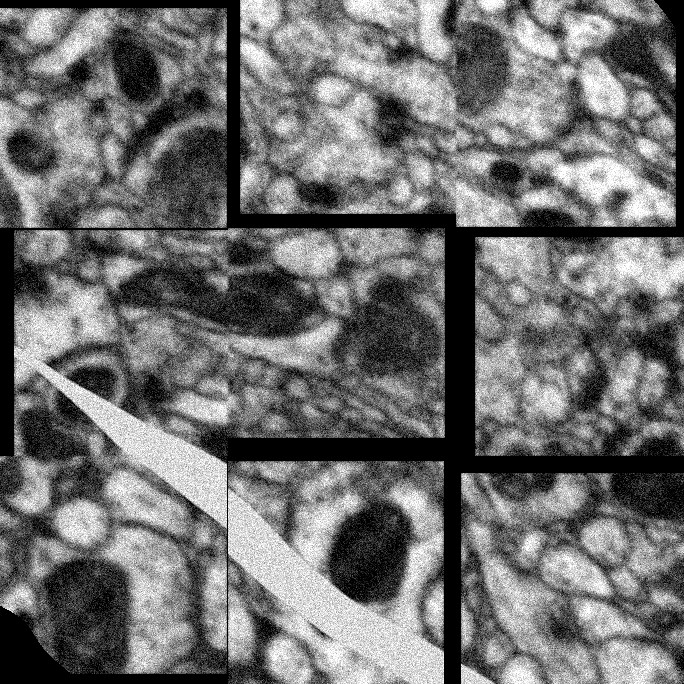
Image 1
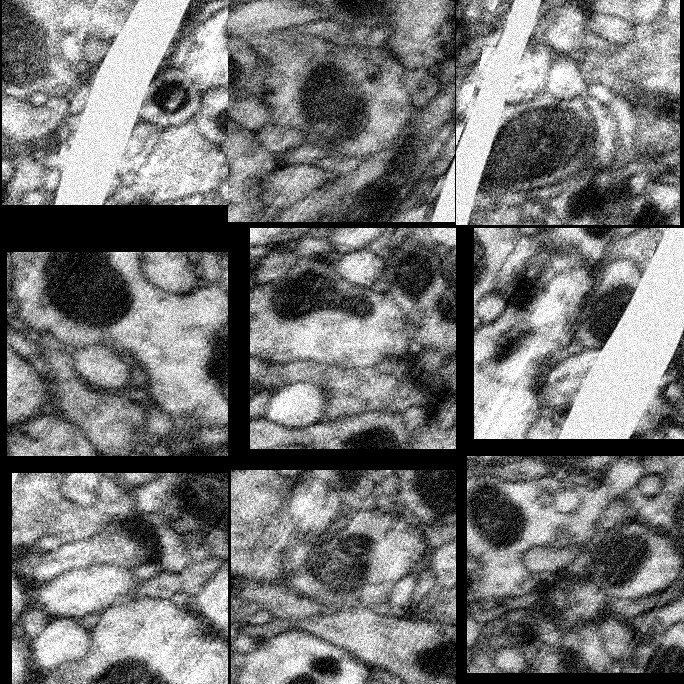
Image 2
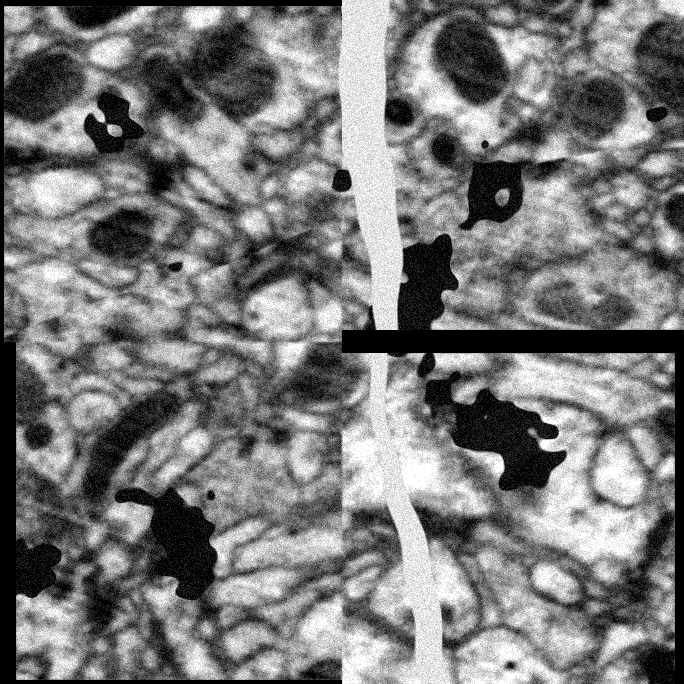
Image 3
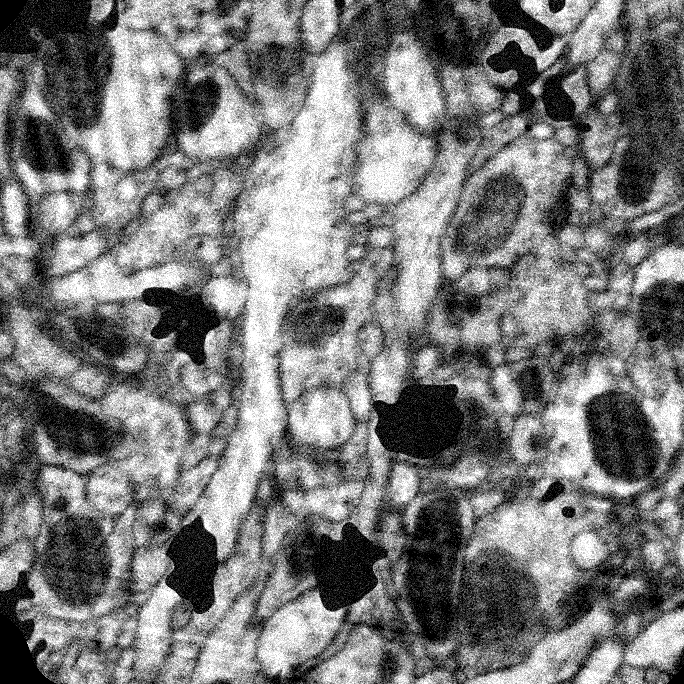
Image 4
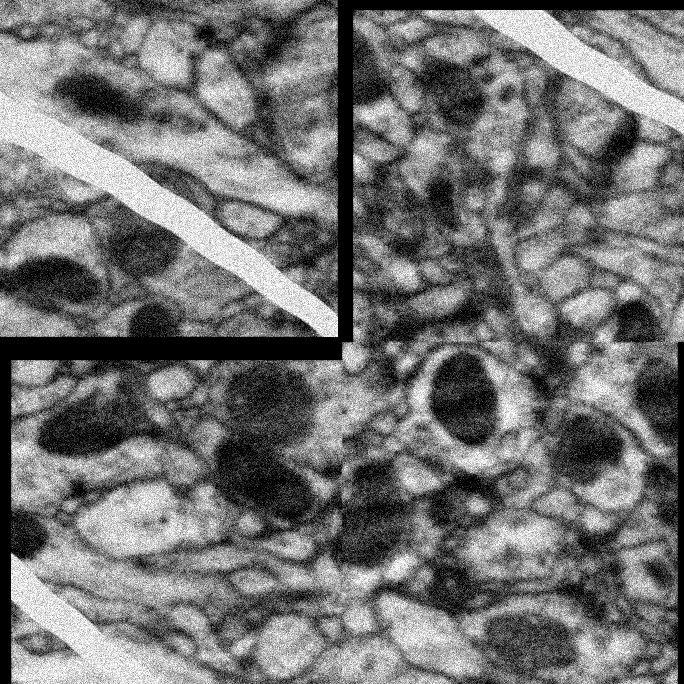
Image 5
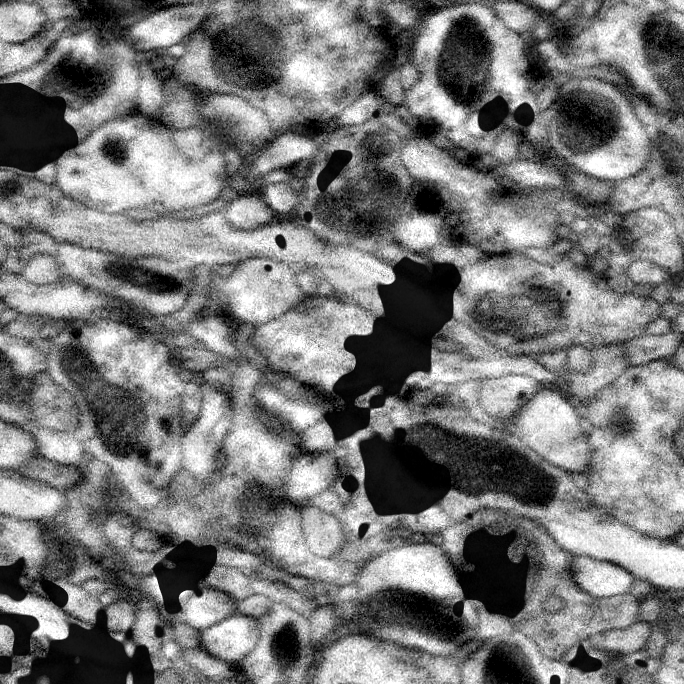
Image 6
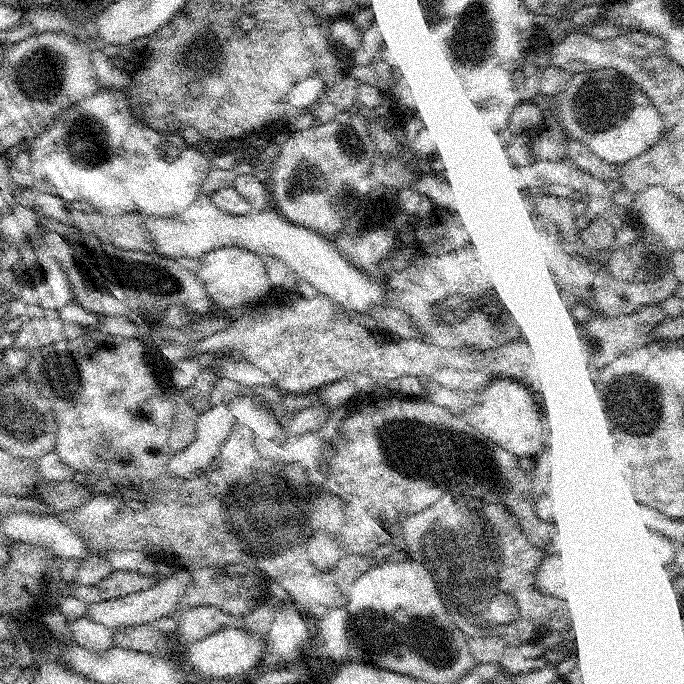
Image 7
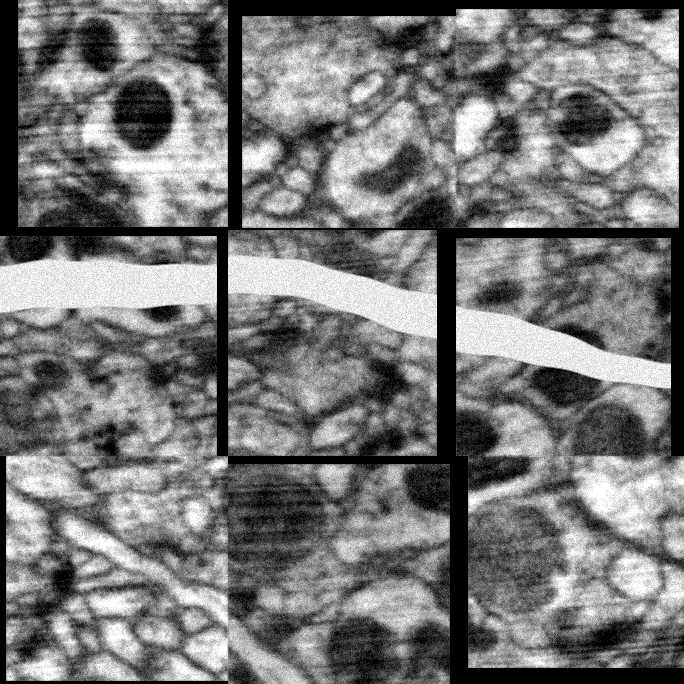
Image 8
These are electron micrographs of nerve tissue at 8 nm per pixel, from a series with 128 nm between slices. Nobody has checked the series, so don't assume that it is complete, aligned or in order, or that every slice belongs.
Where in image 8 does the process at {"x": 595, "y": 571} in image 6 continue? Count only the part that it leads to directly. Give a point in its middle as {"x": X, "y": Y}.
{"x": 637, "y": 576}

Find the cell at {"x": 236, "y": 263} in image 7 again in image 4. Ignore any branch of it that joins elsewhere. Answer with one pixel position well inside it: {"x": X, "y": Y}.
{"x": 320, "y": 416}

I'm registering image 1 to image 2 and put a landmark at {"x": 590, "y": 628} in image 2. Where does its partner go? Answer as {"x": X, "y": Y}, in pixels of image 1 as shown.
{"x": 636, "y": 368}

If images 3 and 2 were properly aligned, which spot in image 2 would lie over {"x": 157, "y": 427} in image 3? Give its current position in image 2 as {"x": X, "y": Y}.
{"x": 353, "y": 203}

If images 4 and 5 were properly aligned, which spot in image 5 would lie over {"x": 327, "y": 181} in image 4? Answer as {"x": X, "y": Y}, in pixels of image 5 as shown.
{"x": 114, "y": 101}

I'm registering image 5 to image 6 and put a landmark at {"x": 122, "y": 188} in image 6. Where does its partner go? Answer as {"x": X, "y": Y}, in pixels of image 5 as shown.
{"x": 141, "y": 536}

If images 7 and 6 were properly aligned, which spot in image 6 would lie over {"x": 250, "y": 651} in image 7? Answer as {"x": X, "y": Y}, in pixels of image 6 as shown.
{"x": 245, "y": 638}

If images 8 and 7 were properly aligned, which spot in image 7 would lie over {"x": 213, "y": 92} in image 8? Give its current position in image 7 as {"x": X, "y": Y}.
{"x": 157, "y": 111}

